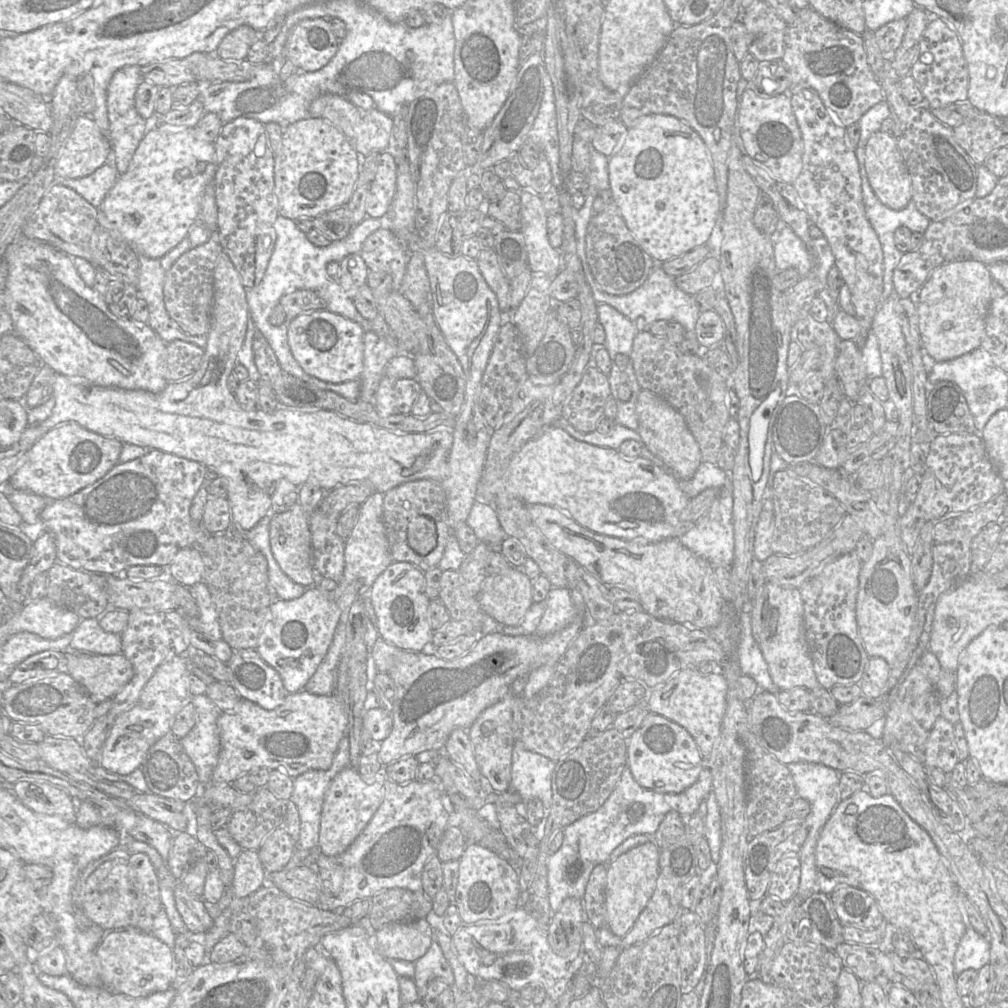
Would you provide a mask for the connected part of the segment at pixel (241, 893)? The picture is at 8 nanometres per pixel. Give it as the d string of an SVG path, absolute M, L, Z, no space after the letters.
M242 850L234 861L233 881L217 902L216 907L225 910L234 899L247 898L257 891L267 880L258 853L255 850Z

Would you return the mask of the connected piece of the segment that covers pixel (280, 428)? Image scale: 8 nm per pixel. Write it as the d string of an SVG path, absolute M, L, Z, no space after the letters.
M222 251L217 259L214 269L214 301L212 305L211 327L207 334L207 344L199 369L188 379L177 382L169 382L165 389L153 394L143 390L122 390L118 388L106 388L89 384L83 378L70 378L62 374L55 375L53 386L53 398L55 404L49 418L37 425L27 426L21 435L19 443L29 443L31 447L42 435L65 422L75 422L90 432L101 434L100 436L114 438L121 443L133 444L147 449L157 449L162 452L170 453L189 460L197 461L205 467L212 467L218 476L223 476L228 481L227 499L231 506L232 523L238 524L244 530L252 529L264 516L271 512L272 495L276 483L281 479L287 479L296 486L301 486L305 482L310 482L321 487L324 491L331 491L337 486L345 485L351 481L370 480L377 492L385 494L389 490L410 481L420 479L432 479L441 482L447 476L447 462L451 447L453 445L453 428L438 426L433 432L410 433L393 432L382 427L367 423L357 423L353 420L343 417L336 412L327 410L316 410L305 412L295 407L279 406L274 412L266 413L262 410L245 411L238 404L234 394L227 388L227 378L233 373L237 364L237 354L243 344L247 329L248 305L245 295L245 287L241 283L240 276L236 271L228 255Z

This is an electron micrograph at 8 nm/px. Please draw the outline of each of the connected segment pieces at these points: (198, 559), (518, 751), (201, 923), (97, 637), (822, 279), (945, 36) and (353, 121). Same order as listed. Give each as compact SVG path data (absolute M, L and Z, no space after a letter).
M194 547L179 550L167 569L173 581L192 587L204 579L204 563L201 552Z
M515 742L512 750L511 782L510 789L517 791L521 796L521 802L515 807L523 811L525 817L525 807L529 800L539 798L546 812L552 805L551 778L555 767L555 762L541 754L531 752L526 749L521 742Z
M178 882L174 888L176 908L186 928L191 933L206 933L213 926L214 919L209 914L209 905L202 898L192 895Z
M99 618L81 619L73 631L69 650L102 655L119 654L122 650L121 634L104 631Z
M786 225L770 236L774 244L774 259L778 272L796 269L801 278L812 276L819 283L819 291L827 287L829 270L835 259L827 239L822 236L807 245Z
M943 19L929 21L910 75L916 81L930 109L967 101L969 74L962 44L956 31Z
M323 94L314 99L309 106L313 118L323 118L337 127L350 141L356 152L367 156L371 151L383 152L389 146L393 127L393 118L376 107L363 110L353 105L346 97Z

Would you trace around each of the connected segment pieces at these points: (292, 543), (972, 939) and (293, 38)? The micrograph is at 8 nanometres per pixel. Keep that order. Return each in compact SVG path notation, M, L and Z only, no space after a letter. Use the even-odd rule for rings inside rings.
M298 502L288 511L271 515L269 538L275 560L292 581L306 588L313 586L309 515Z
M967 927L962 936L954 957L954 971L956 976L964 970L978 971L990 962L990 942L988 937Z
M303 19L290 31L284 46L284 56L299 72L313 72L332 59L339 44L327 19Z

